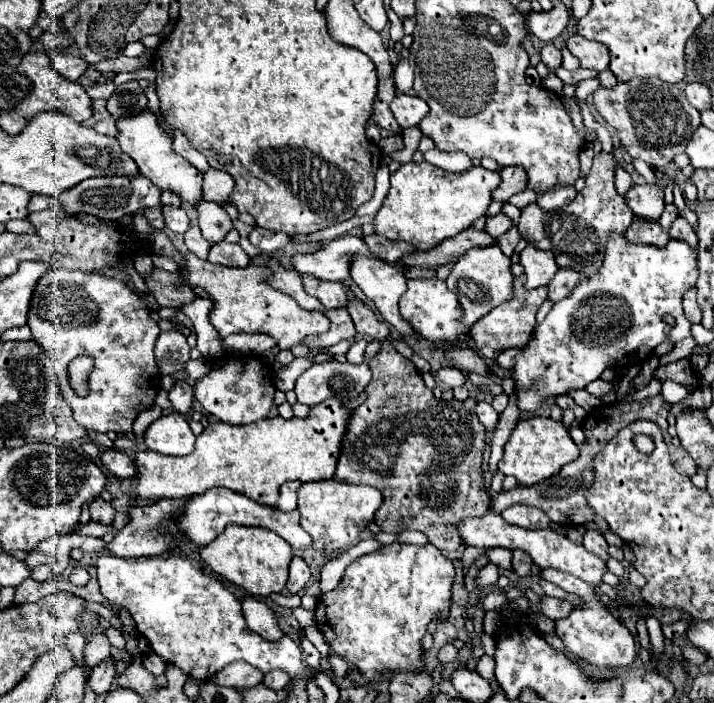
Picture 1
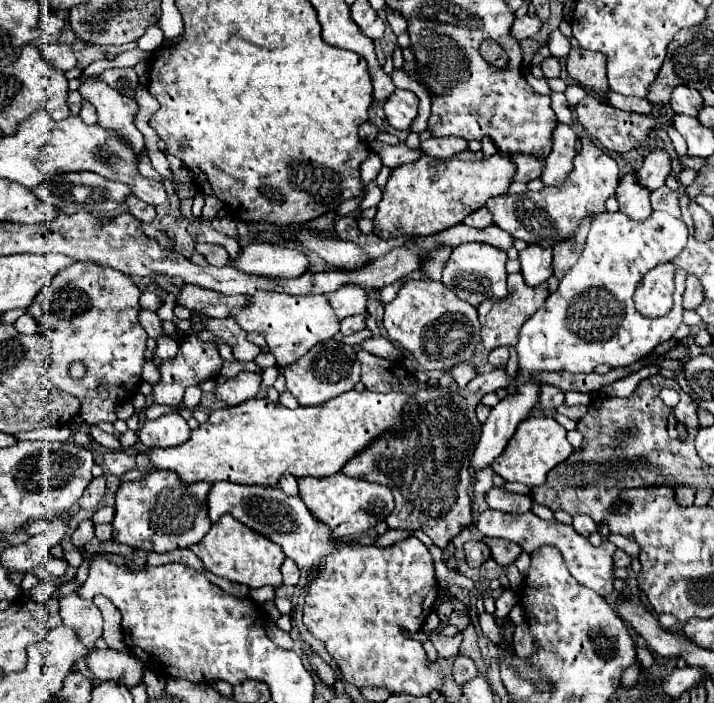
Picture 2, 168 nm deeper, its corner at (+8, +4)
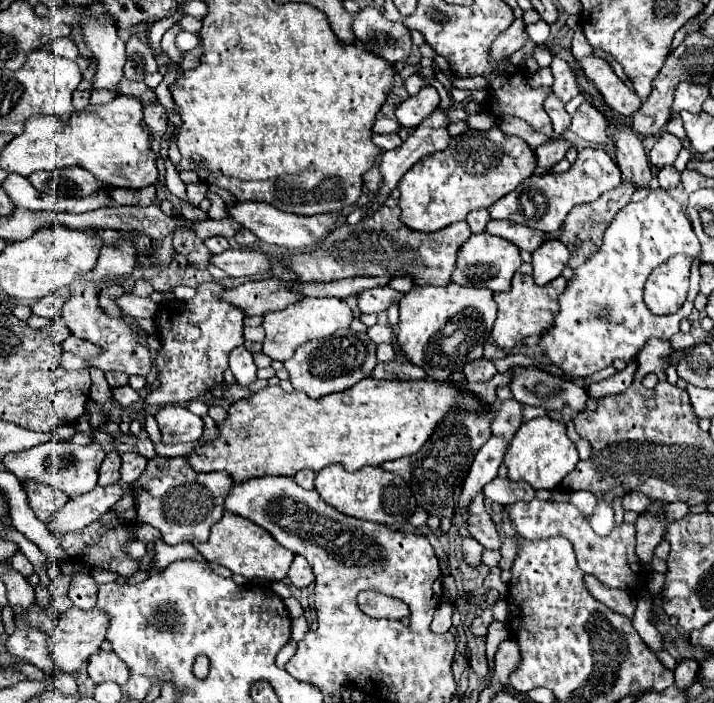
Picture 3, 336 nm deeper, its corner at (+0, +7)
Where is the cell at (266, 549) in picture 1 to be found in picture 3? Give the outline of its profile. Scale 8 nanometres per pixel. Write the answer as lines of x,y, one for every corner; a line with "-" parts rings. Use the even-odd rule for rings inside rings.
224,511
224,517
212,525
210,539
206,543
192,543
192,545
198,549
198,553
206,561
220,563
220,565
228,567
232,573
244,575
248,579
264,577
270,581
280,581
288,575
288,569
294,559
294,553
290,549
284,549
266,529
262,529
254,521
238,517
230,511

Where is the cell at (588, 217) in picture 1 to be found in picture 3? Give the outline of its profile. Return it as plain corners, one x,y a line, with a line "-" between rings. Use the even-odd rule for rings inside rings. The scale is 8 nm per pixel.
584,147
578,151
578,159
568,171
528,177
526,181
522,181
522,185
518,185
518,189
490,205
488,213
492,219
510,219
514,223
530,225
534,229
542,229
544,233
554,235
574,205
584,205
598,199
604,191
618,187
620,181
620,169
604,149

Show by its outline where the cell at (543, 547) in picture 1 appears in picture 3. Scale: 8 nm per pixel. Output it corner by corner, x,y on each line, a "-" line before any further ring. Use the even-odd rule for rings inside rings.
518,501
506,507
510,513
510,521
514,521
514,529
518,535
526,539
548,539
548,537
566,537
576,553
578,565
584,573
596,575
604,585
628,591
638,595
642,583
646,585
650,573
644,571
642,563
636,555
636,527
634,523
620,523
612,529
610,535
596,535
588,523
588,519
572,505
572,503
556,503
556,501

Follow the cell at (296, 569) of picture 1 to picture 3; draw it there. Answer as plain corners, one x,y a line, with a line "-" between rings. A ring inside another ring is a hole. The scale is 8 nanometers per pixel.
300,555
294,557
294,563
288,571
288,577
292,581
292,585
296,585
298,589
306,589
312,581
314,581
314,573
312,573
312,567
308,565
308,561

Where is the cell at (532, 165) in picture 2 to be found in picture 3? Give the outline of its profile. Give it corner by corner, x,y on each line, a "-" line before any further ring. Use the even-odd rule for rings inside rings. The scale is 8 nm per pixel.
554,139
554,141
550,141
550,143
540,145
540,147
534,151
536,157
538,157
538,165
540,165
540,167
552,167
552,165
556,165
558,161
564,159
564,155
566,155
566,151
568,151
570,147
572,147
572,143
566,141
566,139

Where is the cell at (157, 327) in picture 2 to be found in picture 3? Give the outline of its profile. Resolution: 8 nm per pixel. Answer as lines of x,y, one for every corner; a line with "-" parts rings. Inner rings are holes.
124,293
122,297
116,299
116,305
122,309
124,315
130,317
154,317
158,303
152,301
150,297
136,297
132,293

